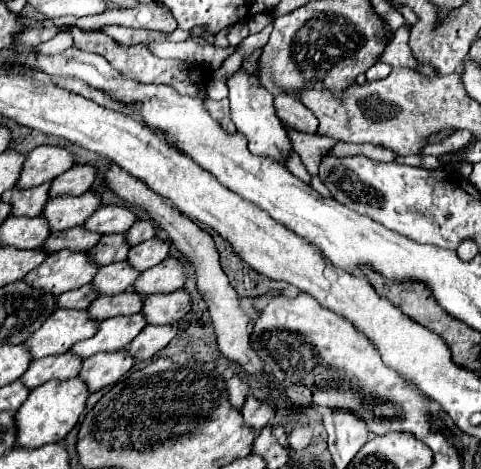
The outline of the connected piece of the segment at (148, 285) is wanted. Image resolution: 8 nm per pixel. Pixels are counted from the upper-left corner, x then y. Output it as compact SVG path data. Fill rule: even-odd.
M167 257L159 265L143 271L137 281L133 283L133 291L139 293L141 297L153 295L153 293L173 293L183 287L187 275L183 269L183 263Z

